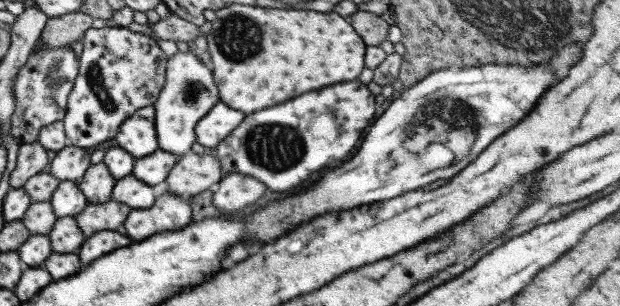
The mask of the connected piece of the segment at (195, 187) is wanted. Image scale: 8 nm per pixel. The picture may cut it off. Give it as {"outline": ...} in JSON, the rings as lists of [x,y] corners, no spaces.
{"outline":[[[189,152],[179,157],[166,176],[167,190],[175,196],[195,196],[223,176],[215,156]]]}

